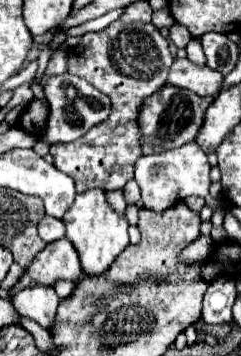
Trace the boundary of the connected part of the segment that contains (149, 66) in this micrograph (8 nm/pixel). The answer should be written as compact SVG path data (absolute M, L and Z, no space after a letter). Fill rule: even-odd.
M116 20L100 32L82 36L80 46L68 50L68 72L88 80L112 100L110 116L102 124L94 126L94 130L86 132L86 136L70 144L56 142L50 146L54 166L76 182L78 192L92 188L120 190L134 176L134 164L142 156L136 122L138 106L146 96L154 94L166 84L172 62L174 58L168 42L154 24L132 22L126 26L124 22Z

